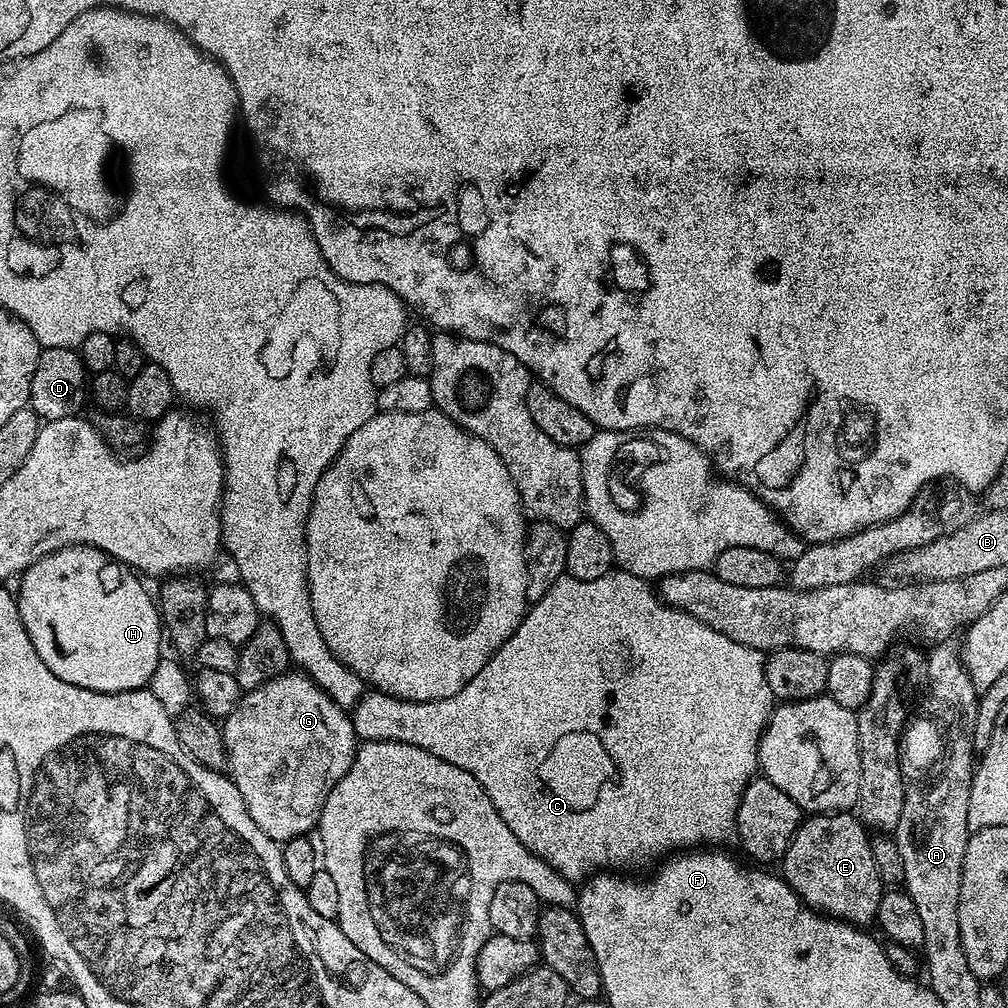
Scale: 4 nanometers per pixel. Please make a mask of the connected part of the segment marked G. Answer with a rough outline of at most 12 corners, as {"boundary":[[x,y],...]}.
{"boundary":[[299,670],[223,717],[226,768],[277,842],[356,761],[351,715]]}

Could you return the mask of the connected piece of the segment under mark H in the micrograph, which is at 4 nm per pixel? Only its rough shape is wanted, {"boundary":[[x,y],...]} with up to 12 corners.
{"boundary":[[85,544],[19,577],[38,658],[95,692],[147,688],[145,581]]}

